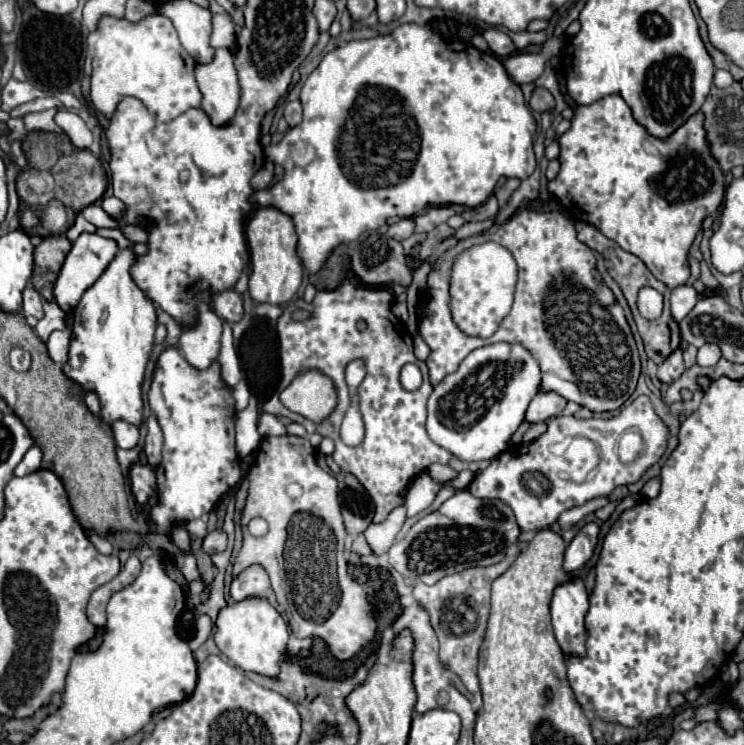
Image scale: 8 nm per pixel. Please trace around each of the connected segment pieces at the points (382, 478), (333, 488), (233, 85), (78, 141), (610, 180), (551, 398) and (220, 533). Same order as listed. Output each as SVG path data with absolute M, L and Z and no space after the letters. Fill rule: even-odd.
M346 278L336 290L316 292L316 298L310 304L302 298L286 304L282 316L278 318L282 378L276 386L276 392L262 404L264 412L286 416L302 424L308 430L308 434L318 432L320 436L330 436L336 442L332 458L344 472L354 474L358 482L366 488L366 492L372 496L372 502L376 506L376 514L372 520L374 524L384 522L394 508L404 504L404 492L412 476L418 476L424 468L428 468L434 462L448 464L452 458L452 454L436 446L426 432L426 400L434 388L428 378L426 362L420 362L414 355L411 336L406 335L407 332L403 330L398 331L398 327L404 327L404 323L399 319L398 323L394 323L396 316L392 314L392 302L394 294L390 290L356 286ZM296 308L306 310L312 316L306 320L294 320L292 310ZM354 358L364 360L368 372L358 388L366 436L360 446L352 448L340 440L340 424L350 406L350 394L348 390L344 390L344 366ZM408 362L420 366L424 374L422 386L414 392L404 390L400 384L400 370ZM304 368L322 370L326 376L334 380L334 386L338 390L338 406L332 412L332 416L322 424L314 424L302 418L300 414L290 412L278 400L278 392Z
M284 434L284 436L266 436L262 440L258 460L248 472L248 482L250 482L248 500L242 512L244 544L234 560L234 576L254 562L262 564L270 574L272 588L278 596L278 604L288 612L288 622L292 632L298 638L308 638L308 636L322 638L338 660L352 658L376 634L374 612L378 606L372 604L372 598L374 592L378 592L382 582L386 580L386 574L382 570L370 572L368 584L360 584L348 576L346 560L342 554L346 532L340 516L336 478L316 464L316 450L310 446L308 438ZM290 484L298 484L302 488L302 494L300 496L286 494L286 486ZM256 516L262 516L266 522L270 522L270 530L262 538L254 538L246 530L246 522L250 522Z
M218 48L214 58L206 64L196 64L196 82L202 92L202 110L218 126L226 124L240 100L238 76L232 62L232 52L228 48Z
M58 112L58 114L56 114L56 124L70 136L70 140L72 140L72 144L75 148L90 148L93 142L93 134L76 114Z
M620 94L604 96L588 106L578 106L572 126L558 138L560 142L560 172L548 182L548 190L560 200L562 210L572 218L598 228L614 240L622 250L638 256L648 270L668 288L678 288L690 278L688 252L702 228L706 216L714 216L724 198L724 174L718 160L712 156L706 138L704 114L692 114L668 138L652 136L632 116L630 106Z
M538 392L536 398L530 402L528 412L526 412L526 420L528 422L544 422L552 416L562 414L562 410L566 408L566 400L556 394L556 392Z
M214 530L214 532L206 534L206 538L202 542L202 548L208 554L216 554L216 552L224 552L226 550L226 544L228 544L226 532L224 530Z

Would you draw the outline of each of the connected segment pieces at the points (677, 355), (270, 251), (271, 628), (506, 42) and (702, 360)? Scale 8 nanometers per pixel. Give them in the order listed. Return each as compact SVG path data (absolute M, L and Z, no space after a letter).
M678 348L676 352L672 352L660 366L658 366L658 378L660 382L674 382L682 376L684 372L684 360L682 360L682 350Z
M256 208L248 226L246 238L252 258L252 276L250 276L250 296L254 302L286 304L302 284L302 260L298 258L298 236L294 232L292 220L282 214L278 208Z
M248 596L242 602L226 604L216 618L214 642L218 650L228 656L242 670L252 670L264 676L276 676L278 664L284 658L288 642L288 624L280 612L264 596Z
M488 28L488 30L484 30L482 36L486 38L490 50L492 50L496 56L510 56L510 54L516 52L516 46L514 46L512 38L510 38L508 34L496 30L496 28Z
M706 343L698 349L697 364L702 367L714 366L720 360L720 348L716 344Z

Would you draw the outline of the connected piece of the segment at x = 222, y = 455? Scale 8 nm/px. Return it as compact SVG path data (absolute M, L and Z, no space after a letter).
M168 346L154 370L154 378L148 392L150 410L156 414L158 424L164 432L164 446L162 446L162 462L156 466L158 476L158 506L150 510L150 518L156 524L156 532L168 532L174 520L194 520L208 514L218 498L240 484L242 468L240 458L236 452L234 442L234 396L228 384L220 376L220 362L216 360L210 368L198 370L188 364L188 360L180 354L176 346Z

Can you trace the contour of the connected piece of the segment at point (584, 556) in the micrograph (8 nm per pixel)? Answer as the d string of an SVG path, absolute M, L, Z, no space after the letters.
M588 522L580 528L580 532L568 544L566 554L564 554L564 570L566 572L580 570L590 560L594 546L598 542L598 534L600 534L600 528L596 522Z

